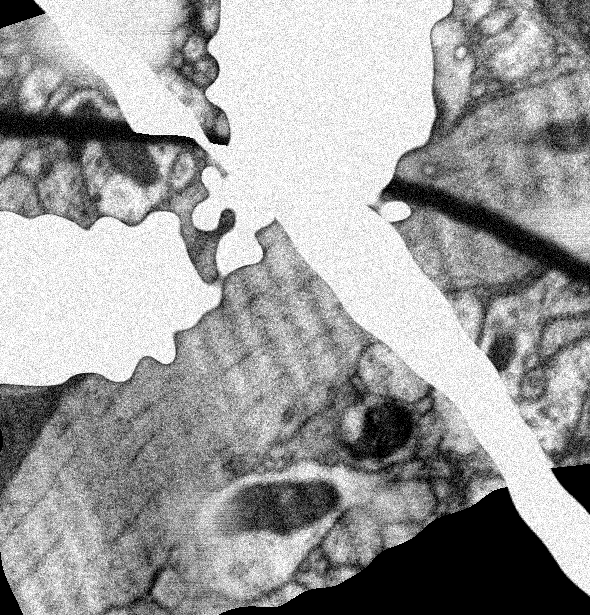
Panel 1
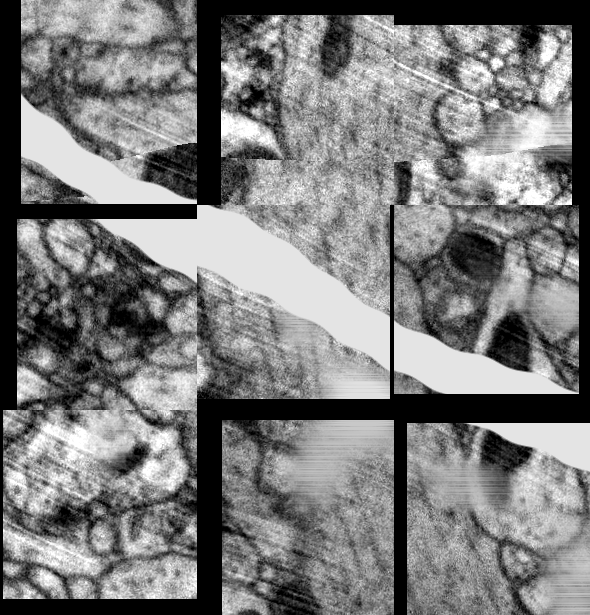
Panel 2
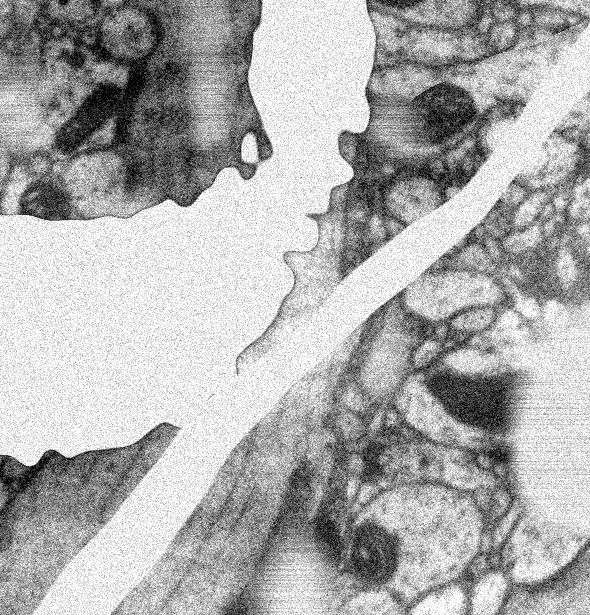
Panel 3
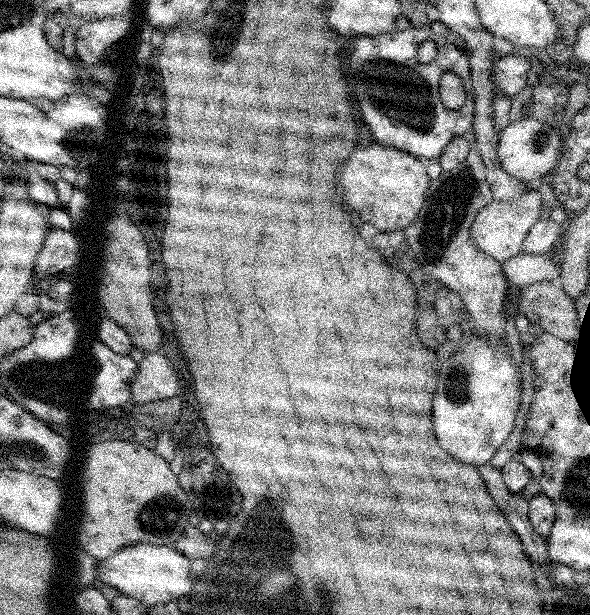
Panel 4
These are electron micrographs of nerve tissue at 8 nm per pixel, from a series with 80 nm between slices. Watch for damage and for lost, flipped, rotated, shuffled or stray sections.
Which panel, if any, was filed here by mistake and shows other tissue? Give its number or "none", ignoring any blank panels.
none

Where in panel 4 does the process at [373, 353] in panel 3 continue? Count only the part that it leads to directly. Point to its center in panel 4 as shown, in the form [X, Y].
[119, 277]

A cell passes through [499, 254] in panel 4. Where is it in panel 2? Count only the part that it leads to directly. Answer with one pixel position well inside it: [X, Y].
[546, 249]

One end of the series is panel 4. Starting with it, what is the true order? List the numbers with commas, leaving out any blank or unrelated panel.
4, 3, 1, 2

